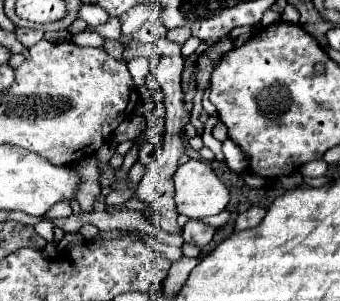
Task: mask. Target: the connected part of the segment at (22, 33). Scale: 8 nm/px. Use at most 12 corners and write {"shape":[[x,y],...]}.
{"shape":[[16,30],[26,48],[44,38],[42,30]]}

